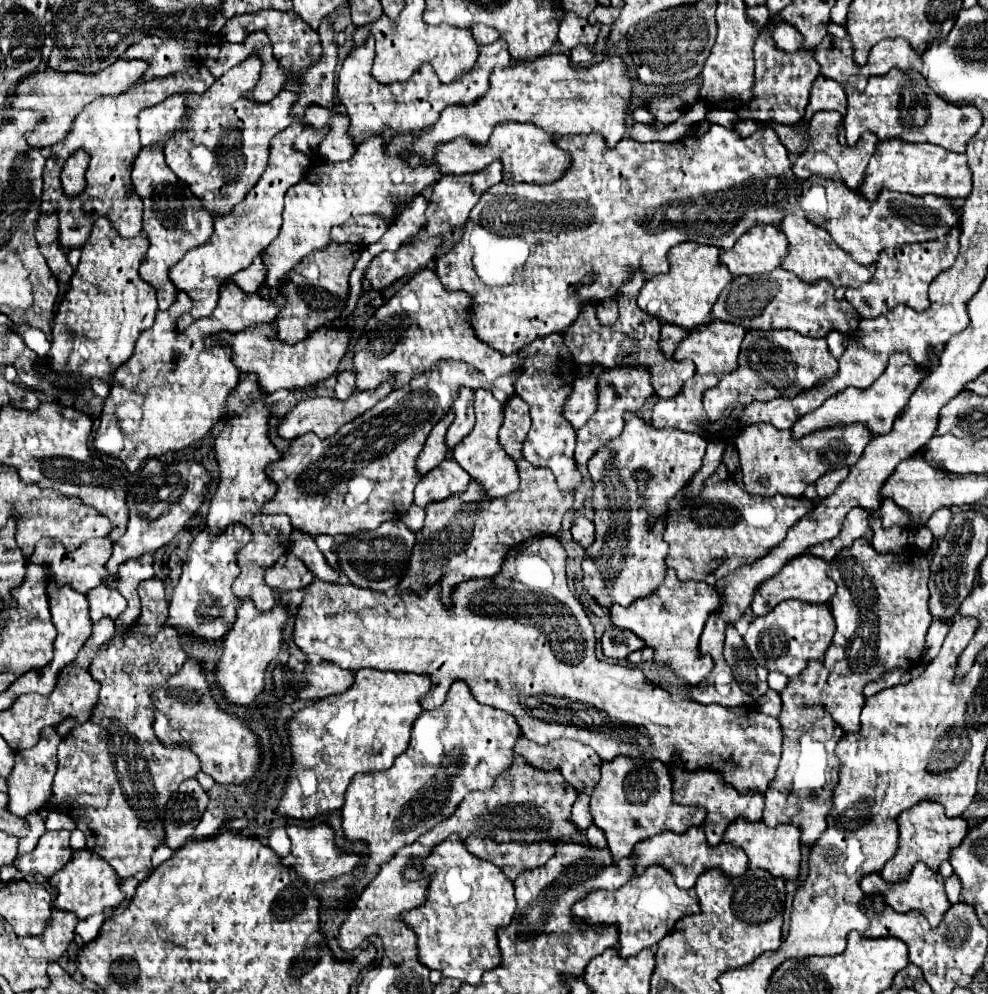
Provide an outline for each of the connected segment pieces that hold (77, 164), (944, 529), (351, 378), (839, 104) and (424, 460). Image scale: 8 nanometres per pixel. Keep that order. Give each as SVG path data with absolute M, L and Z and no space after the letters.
M75 152L75 156L71 156L63 166L63 176L61 176L67 194L77 194L83 190L85 170L87 170L87 156L83 156L83 152Z
M939 508L939 512L933 512L933 516L925 524L931 530L933 540L939 540L941 536L945 536L949 532L951 520L953 520L953 514L949 508Z
M341 372L337 376L337 386L335 386L335 396L339 400L347 400L355 392L355 374L353 372Z
M819 76L819 80L815 82L815 88L811 90L811 104L807 104L804 119L795 124L796 128L800 131L805 130L817 110L837 110L843 116L847 112L845 90L839 84L835 84L833 80L827 80L823 76Z
M451 409L441 420L435 424L435 428L431 430L429 438L427 438L427 444L423 448L423 452L419 454L419 472L427 472L431 468L437 468L447 456L447 444L445 444L445 434L447 434L447 427L449 427L455 414Z

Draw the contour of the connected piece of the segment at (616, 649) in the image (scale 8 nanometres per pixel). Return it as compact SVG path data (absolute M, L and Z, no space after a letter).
M617 626L609 628L603 632L601 636L601 642L607 644L607 652L611 652L611 656L623 656L627 658L631 652L635 650L641 650L645 646L643 640L639 640L633 632L627 632L627 630L621 630Z

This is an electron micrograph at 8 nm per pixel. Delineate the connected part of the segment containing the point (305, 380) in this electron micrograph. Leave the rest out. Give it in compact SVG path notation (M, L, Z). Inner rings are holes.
M327 322L321 328L313 330L305 340L297 344L287 344L277 336L275 324L255 324L239 334L221 334L221 338L233 346L233 362L241 372L255 372L257 382L265 392L277 392L281 388L307 388L315 386L321 380L327 380L337 372L337 366L343 354L353 340L355 330Z

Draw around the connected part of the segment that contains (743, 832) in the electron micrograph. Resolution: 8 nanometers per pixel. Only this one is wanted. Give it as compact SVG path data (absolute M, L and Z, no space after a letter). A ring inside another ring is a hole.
M735 820L723 836L725 842L737 844L745 850L745 854L749 856L751 868L767 870L769 874L773 874L781 880L789 880L789 882L795 882L799 878L799 870L801 870L801 840L799 838L801 838L801 830L793 824L769 828L763 822L751 824L747 820Z

